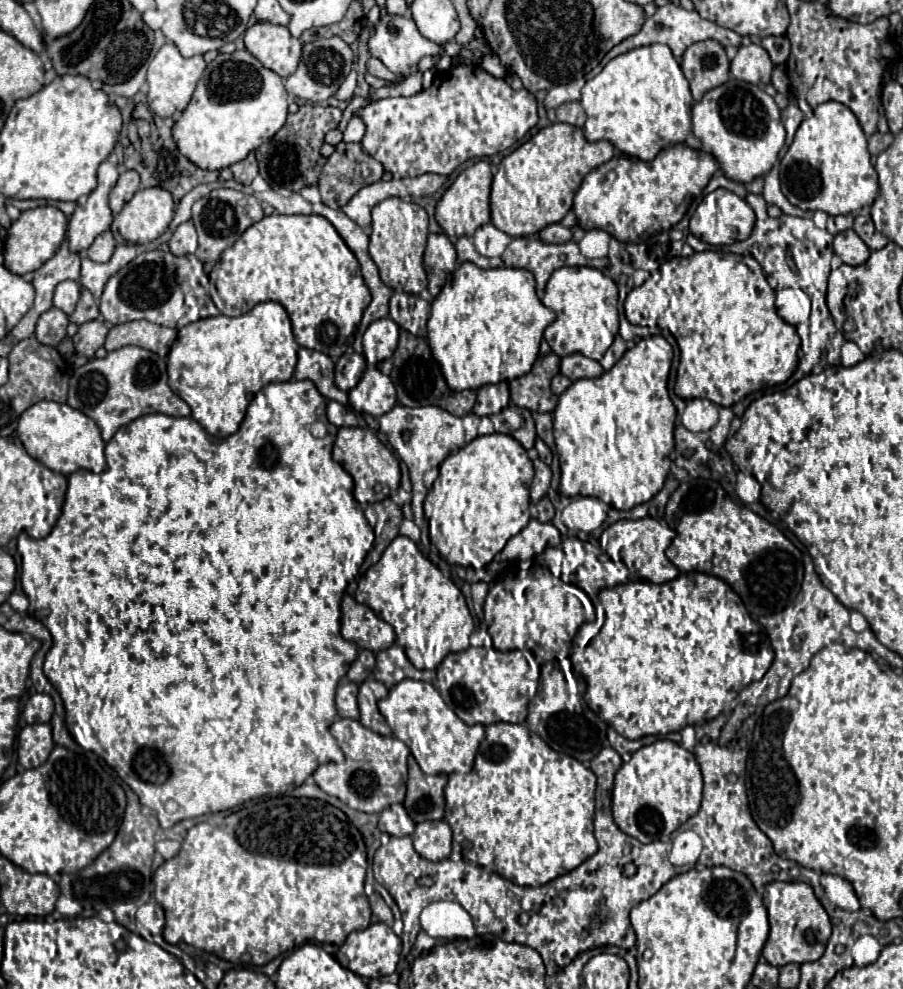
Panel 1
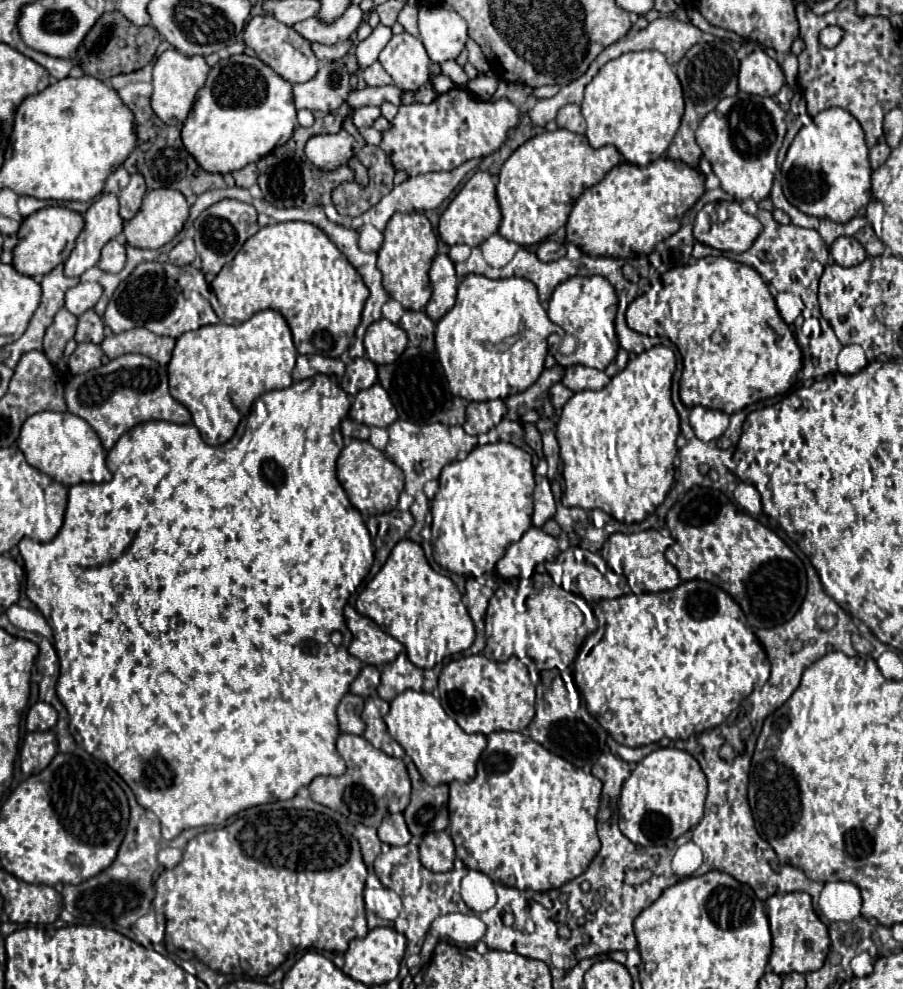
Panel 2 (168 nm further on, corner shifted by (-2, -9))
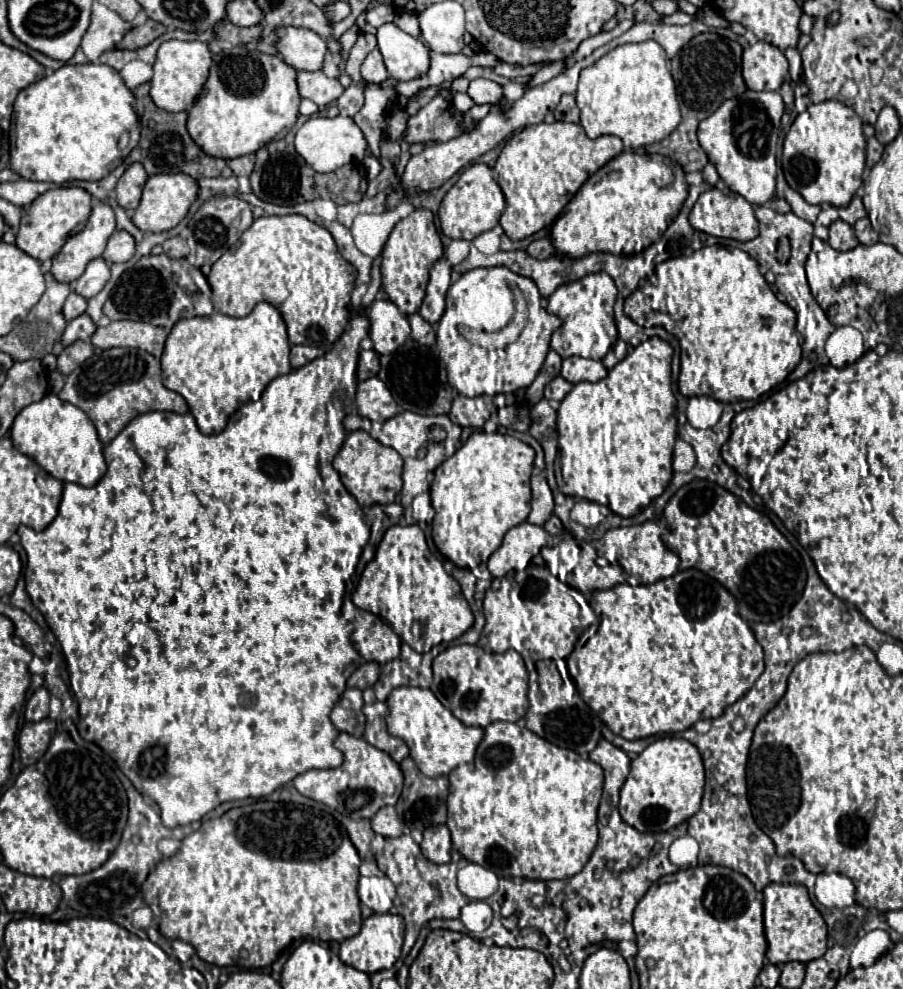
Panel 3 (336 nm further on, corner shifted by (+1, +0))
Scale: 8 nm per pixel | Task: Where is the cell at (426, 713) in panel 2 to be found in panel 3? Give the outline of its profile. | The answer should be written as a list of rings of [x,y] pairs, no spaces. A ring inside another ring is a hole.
[[[407,686],[395,688],[387,698],[387,706],[389,706],[389,716],[387,716],[389,734],[405,740],[411,758],[425,776],[437,778],[449,774],[463,762],[467,764],[473,762],[475,750],[483,738],[483,728],[465,726],[435,698],[431,690],[407,688]]]

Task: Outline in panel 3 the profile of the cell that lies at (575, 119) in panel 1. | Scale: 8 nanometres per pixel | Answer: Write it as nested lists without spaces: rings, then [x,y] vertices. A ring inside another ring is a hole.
[[[563,94],[559,106],[553,110],[555,120],[563,120],[563,122],[579,122],[579,108],[575,102],[573,94]]]

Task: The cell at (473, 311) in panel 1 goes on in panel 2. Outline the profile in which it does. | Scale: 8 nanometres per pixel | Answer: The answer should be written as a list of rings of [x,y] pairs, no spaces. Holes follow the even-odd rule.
[[[466,275],[458,285],[456,305],[440,321],[436,321],[434,331],[436,353],[448,379],[450,393],[466,401],[490,401],[506,399],[512,393],[528,389],[544,371],[544,357],[548,353],[546,339],[550,333],[562,333],[562,329],[548,319],[544,307],[538,301],[538,291],[532,281],[520,277],[486,279],[484,275]]]

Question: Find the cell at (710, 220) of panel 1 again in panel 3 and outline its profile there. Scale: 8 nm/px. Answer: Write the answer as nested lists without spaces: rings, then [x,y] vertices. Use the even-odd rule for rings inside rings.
[[[711,188],[703,192],[689,214],[689,222],[695,230],[701,230],[705,234],[719,236],[719,238],[733,238],[741,242],[753,240],[759,234],[759,224],[753,214],[753,206],[741,194],[735,194],[729,188],[723,188],[723,190]]]

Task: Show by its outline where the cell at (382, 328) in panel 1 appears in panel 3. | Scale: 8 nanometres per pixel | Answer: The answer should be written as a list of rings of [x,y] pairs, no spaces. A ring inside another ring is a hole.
[[[375,300],[369,308],[371,340],[379,354],[395,352],[411,334],[407,316],[403,316],[391,300]]]

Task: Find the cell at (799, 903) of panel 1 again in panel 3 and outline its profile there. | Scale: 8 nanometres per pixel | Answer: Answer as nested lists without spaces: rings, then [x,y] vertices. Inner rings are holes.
[[[769,884],[763,890],[763,896],[763,924],[769,962],[777,966],[791,960],[807,964],[821,958],[827,950],[827,924],[811,904],[807,888],[801,884]]]

